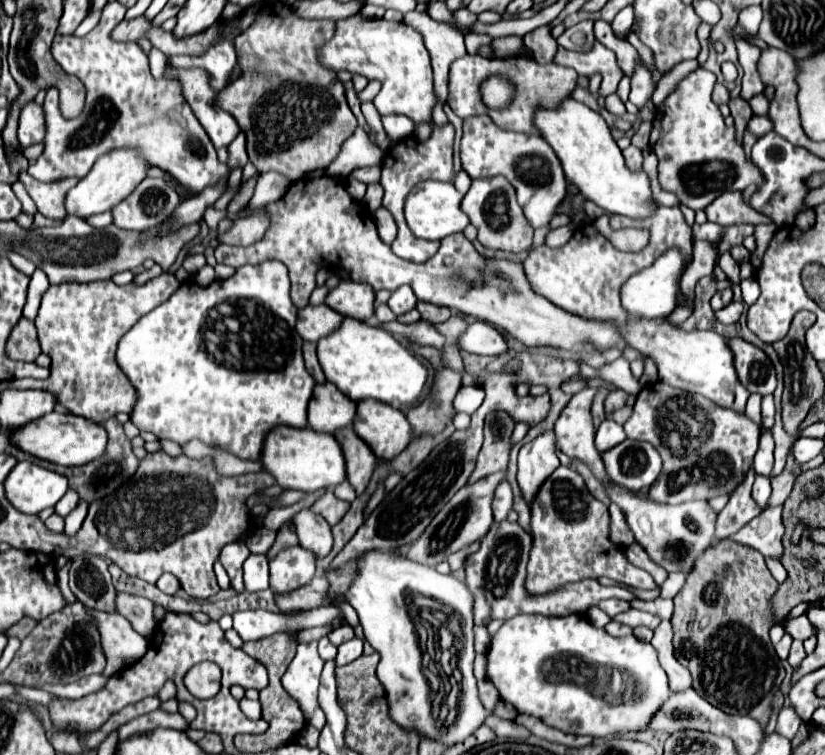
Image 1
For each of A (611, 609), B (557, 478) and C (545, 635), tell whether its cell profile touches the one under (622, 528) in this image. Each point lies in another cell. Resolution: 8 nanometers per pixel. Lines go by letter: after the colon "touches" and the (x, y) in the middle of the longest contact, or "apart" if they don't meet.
A: apart
B: touches (609, 530)
C: apart

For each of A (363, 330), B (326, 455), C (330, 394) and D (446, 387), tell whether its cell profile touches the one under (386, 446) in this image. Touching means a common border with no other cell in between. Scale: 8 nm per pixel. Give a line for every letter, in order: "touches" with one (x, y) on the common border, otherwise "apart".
A: touches (381, 401)
B: apart
C: touches (354, 413)
D: touches (408, 424)

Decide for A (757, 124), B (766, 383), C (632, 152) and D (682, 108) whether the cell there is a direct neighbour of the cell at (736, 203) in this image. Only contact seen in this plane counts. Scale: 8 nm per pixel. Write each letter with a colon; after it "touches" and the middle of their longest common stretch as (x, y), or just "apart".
A: apart
B: apart
C: apart
D: touches (721, 194)

